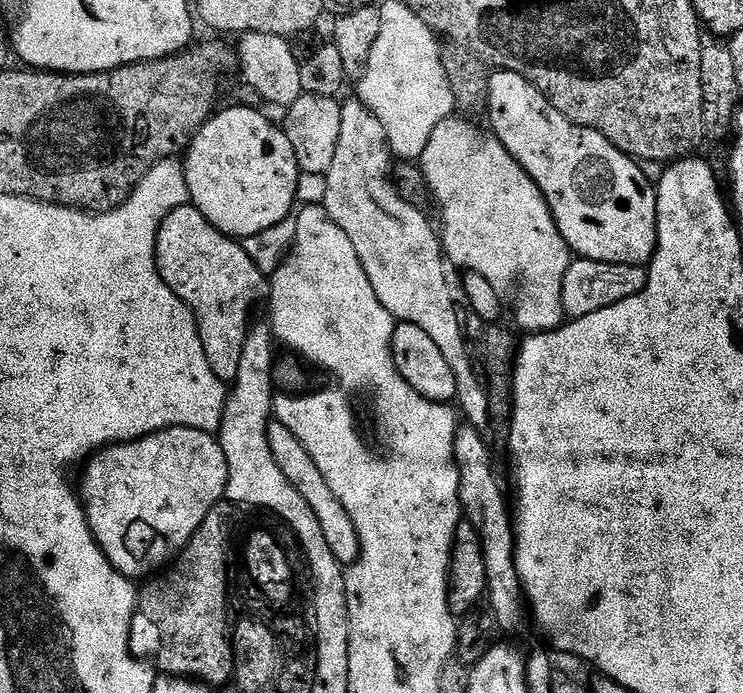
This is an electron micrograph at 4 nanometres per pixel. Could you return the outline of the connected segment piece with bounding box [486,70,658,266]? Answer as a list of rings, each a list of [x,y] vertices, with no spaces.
[[[496,70],[489,78],[487,115],[500,144],[528,171],[552,209],[558,230],[577,257],[611,264],[647,265],[656,255],[658,243],[658,188],[648,181],[641,165],[611,140],[593,130],[581,128],[553,106],[533,81],[517,72]]]

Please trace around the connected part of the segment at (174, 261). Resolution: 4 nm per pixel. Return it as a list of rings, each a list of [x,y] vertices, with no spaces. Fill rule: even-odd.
[[[194,206],[176,208],[167,216],[160,225],[160,234],[156,238],[156,253],[160,276],[196,314],[200,337],[204,340],[204,349],[212,363],[212,371],[221,378],[235,377],[236,370],[240,367],[240,356],[244,353],[250,335],[248,311],[256,304],[256,287],[262,279],[260,267],[252,261],[243,243],[216,229]]]

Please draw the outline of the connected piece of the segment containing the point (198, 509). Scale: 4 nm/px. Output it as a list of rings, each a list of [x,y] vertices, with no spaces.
[[[163,428],[162,431],[143,436],[140,440],[111,445],[95,458],[89,459],[86,467],[88,469],[84,472],[82,500],[89,508],[87,513],[92,532],[97,540],[103,542],[105,552],[115,553],[116,544],[112,539],[115,536],[120,540],[126,539],[128,520],[132,523],[132,553],[128,556],[128,568],[126,567],[127,575],[132,578],[140,575],[144,575],[144,578],[151,577],[157,570],[163,569],[173,557],[183,552],[192,541],[192,535],[212,513],[212,507],[221,503],[228,491],[226,450],[213,433],[197,428]]]

